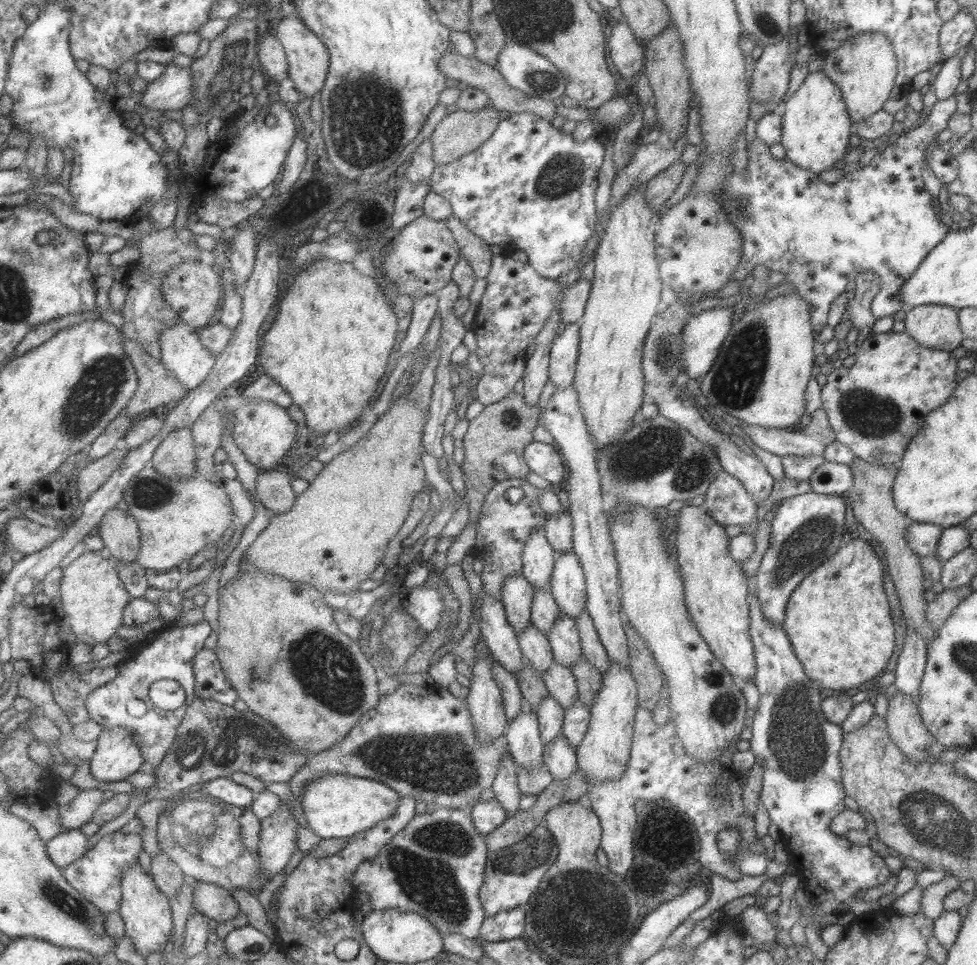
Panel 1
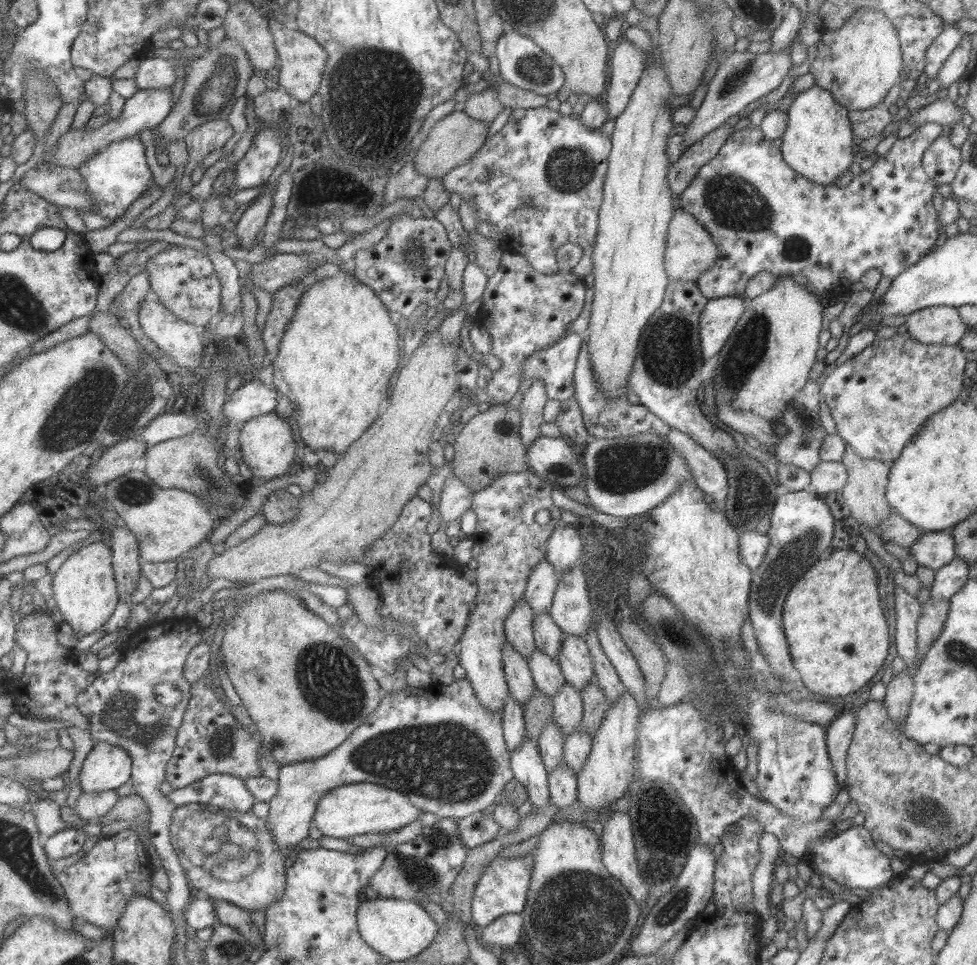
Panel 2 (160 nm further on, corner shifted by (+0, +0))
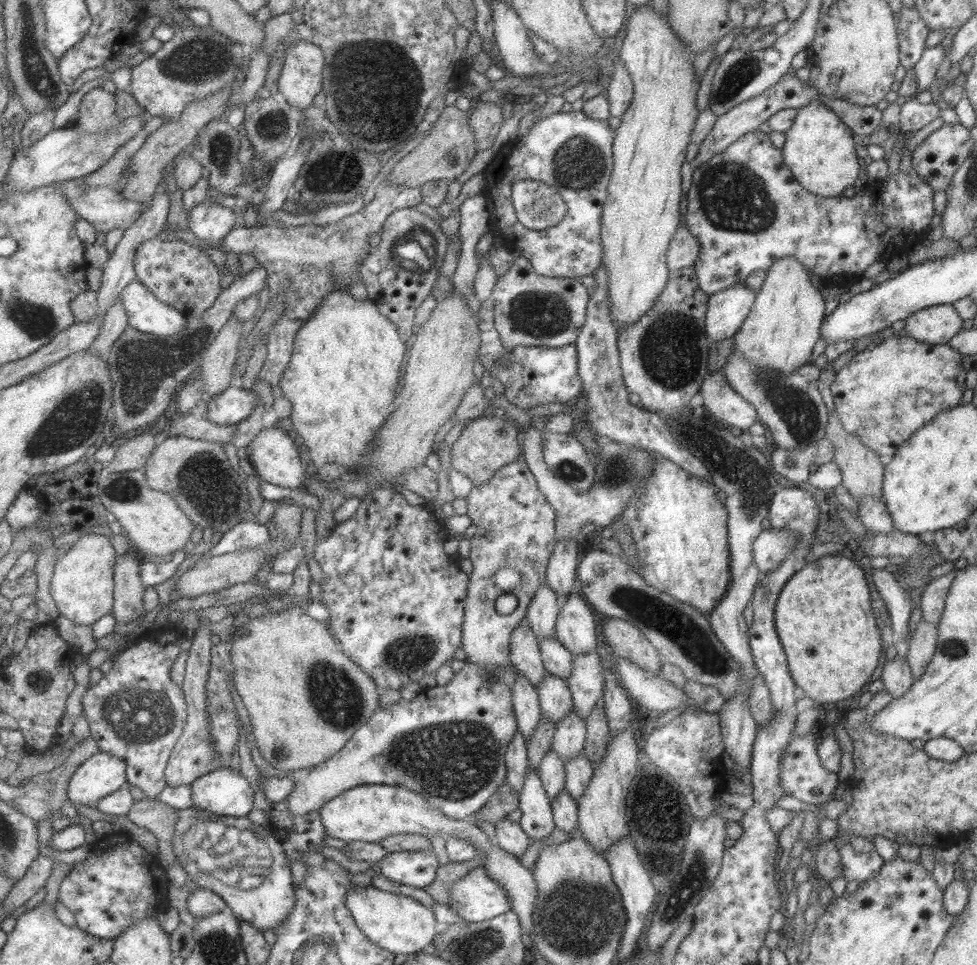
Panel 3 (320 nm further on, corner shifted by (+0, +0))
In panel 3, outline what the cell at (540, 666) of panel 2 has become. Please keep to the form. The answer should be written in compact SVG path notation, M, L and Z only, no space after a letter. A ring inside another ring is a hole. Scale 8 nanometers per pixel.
M546 672L543 680L536 687L538 705L542 718L555 725L566 717L572 708L572 696L566 681L559 680Z

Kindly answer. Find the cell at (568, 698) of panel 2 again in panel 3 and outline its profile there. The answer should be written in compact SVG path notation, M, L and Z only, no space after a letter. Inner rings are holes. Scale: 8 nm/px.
M569 708L563 720L554 725L554 733L550 750L552 750L563 763L577 757L583 752L586 739L586 724Z

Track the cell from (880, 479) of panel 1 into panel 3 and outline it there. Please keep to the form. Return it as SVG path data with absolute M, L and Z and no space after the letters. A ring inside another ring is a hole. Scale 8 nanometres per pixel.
M834 408L833 412L828 414L827 424L825 424L825 437L834 446L832 461L838 466L842 474L840 485L847 490L854 500L861 497L881 498L884 466L879 461L879 455L843 430Z

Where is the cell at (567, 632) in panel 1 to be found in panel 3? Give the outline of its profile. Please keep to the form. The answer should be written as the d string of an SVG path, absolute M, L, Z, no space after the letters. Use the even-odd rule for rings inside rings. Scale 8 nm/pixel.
M595 651L573 656L572 671L566 685L572 696L574 712L585 720L601 700L604 689L604 670Z

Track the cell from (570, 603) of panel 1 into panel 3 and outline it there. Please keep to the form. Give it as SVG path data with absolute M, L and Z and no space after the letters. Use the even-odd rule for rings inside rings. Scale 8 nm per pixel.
M578 590L560 601L554 637L572 656L595 651L595 628L592 607L585 602Z

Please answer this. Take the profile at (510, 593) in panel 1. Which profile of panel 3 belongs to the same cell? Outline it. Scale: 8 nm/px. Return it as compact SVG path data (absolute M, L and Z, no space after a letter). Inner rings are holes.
M524 619L511 632L508 654L509 663L518 670L518 674L527 678L535 689L546 675L538 643Z

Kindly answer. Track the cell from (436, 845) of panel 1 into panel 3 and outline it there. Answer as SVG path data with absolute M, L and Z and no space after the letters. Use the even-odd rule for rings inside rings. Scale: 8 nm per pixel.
M433 850L387 853L376 863L379 872L390 881L420 889L432 882L437 866Z

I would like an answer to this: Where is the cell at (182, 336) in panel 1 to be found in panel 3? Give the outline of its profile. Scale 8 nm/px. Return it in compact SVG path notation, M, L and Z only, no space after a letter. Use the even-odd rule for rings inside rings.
M133 280L121 301L127 309L130 327L155 336L173 337L189 326L189 320L176 307L161 302L145 283Z

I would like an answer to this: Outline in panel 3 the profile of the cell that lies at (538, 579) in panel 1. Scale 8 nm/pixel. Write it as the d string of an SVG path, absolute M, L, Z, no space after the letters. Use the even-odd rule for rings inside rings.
M544 582L531 597L526 613L526 625L531 629L537 640L554 636L554 628L560 599Z

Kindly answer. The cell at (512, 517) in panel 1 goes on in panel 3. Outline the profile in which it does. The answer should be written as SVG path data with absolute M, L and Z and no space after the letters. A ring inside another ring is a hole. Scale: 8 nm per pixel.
M521 459L498 468L487 482L472 485L466 501L466 515L476 531L470 538L468 558L473 571L468 575L460 648L465 653L464 661L474 665L503 666L509 663L511 632L525 619L531 597L544 583L547 562L556 545L555 515L537 488L526 462ZM501 568L515 568L521 574L521 582L509 592L515 596L517 605L507 615L498 614L493 607L495 598L503 594L493 586L493 574Z

